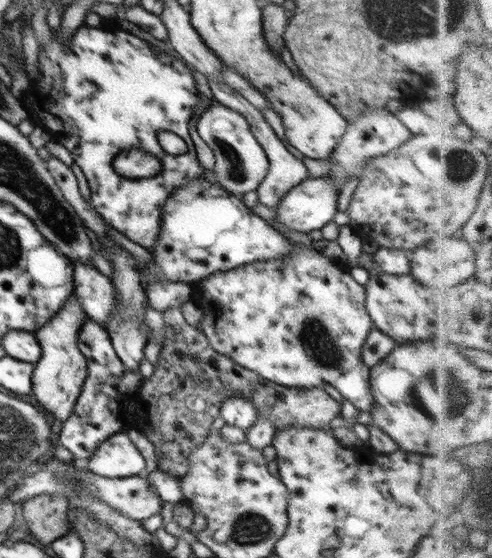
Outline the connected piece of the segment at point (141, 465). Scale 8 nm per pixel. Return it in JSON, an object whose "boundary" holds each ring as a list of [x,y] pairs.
{"boundary":[[[127,430],[112,433],[112,436],[106,438],[104,442],[98,445],[96,451],[92,453],[92,457],[88,459],[87,470],[104,476],[106,478],[119,479],[140,474],[146,467],[144,458],[136,449],[136,446],[130,441]]]}

